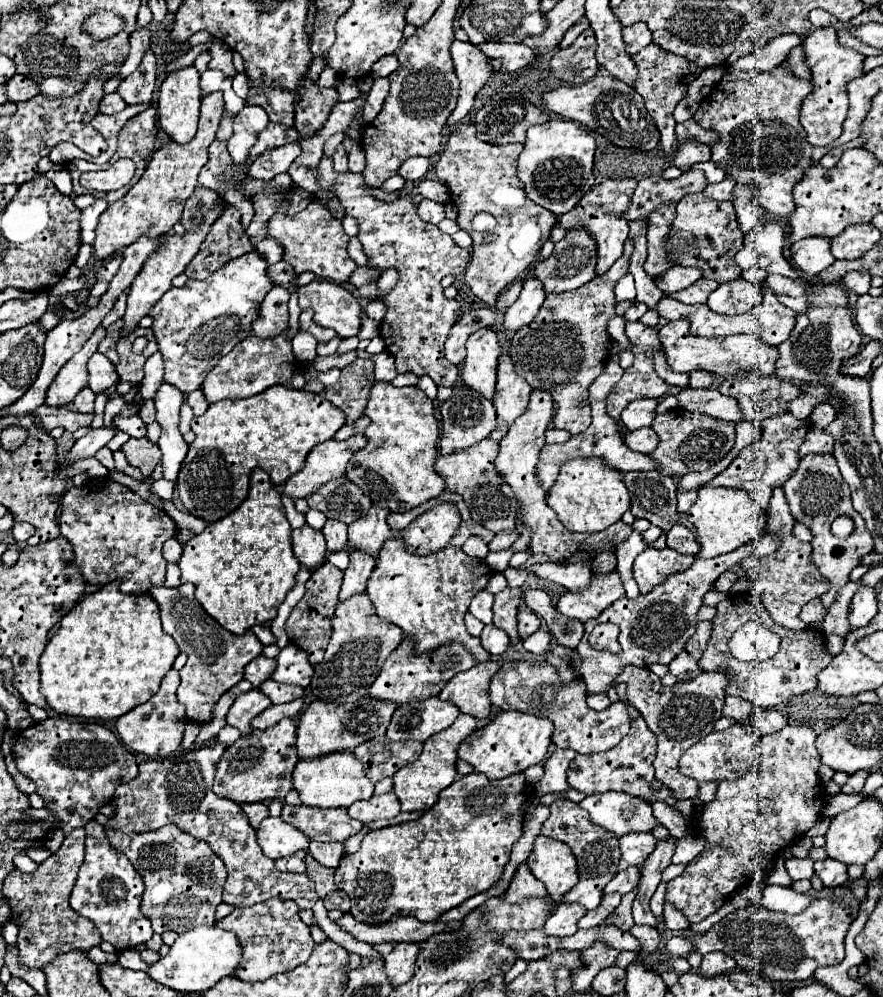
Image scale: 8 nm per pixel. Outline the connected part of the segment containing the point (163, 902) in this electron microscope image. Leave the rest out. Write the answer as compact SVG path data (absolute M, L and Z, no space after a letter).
M165 825L149 833L121 833L119 829L105 829L105 833L113 849L125 853L141 873L145 881L141 913L151 919L155 933L185 933L199 925L215 925L215 909L221 903L227 869L207 841L189 837L177 825Z

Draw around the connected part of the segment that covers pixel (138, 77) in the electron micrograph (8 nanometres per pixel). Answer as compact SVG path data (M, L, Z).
M149 49L143 55L137 71L121 81L117 93L127 105L149 105L149 101L153 99L155 79L155 53Z

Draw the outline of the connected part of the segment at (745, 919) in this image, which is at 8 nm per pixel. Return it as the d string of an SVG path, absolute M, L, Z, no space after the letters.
M815 899L803 913L785 915L761 909L759 903L749 903L715 923L703 933L693 951L705 955L723 951L735 959L737 969L755 971L769 981L805 981L811 979L817 967L837 965L845 957L845 933L851 917L843 903L835 899Z

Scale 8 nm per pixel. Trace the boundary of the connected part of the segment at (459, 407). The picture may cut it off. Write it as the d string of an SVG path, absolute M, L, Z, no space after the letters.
M459 379L453 385L453 395L441 403L439 407L441 411L441 441L439 441L439 451L441 455L449 455L461 449L467 449L479 441L483 441L485 437L489 437L489 433L495 429L495 407L489 399L481 397L475 389L469 389L467 385L463 385L463 381Z

